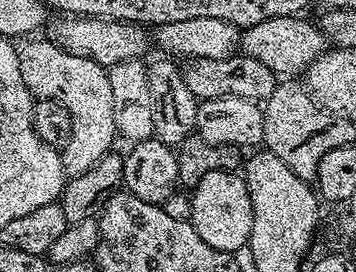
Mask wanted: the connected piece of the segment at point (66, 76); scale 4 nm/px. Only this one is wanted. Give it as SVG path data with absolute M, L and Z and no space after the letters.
M36 40L25 41L23 43L25 46L21 45L18 50L17 58L22 78L26 82L28 91L37 99L49 98L58 104L62 104L62 108L66 108L66 112L72 121L72 131L64 141L64 145L59 147L62 168L68 178L82 176L82 172L86 172L86 168L94 168L94 164L98 164L98 160L102 160L102 156L110 153L113 149L112 141L117 141L118 138L114 124L114 92L110 92L107 69L86 56L74 56L70 52L66 52L51 40L45 40L45 42L32 41Z

